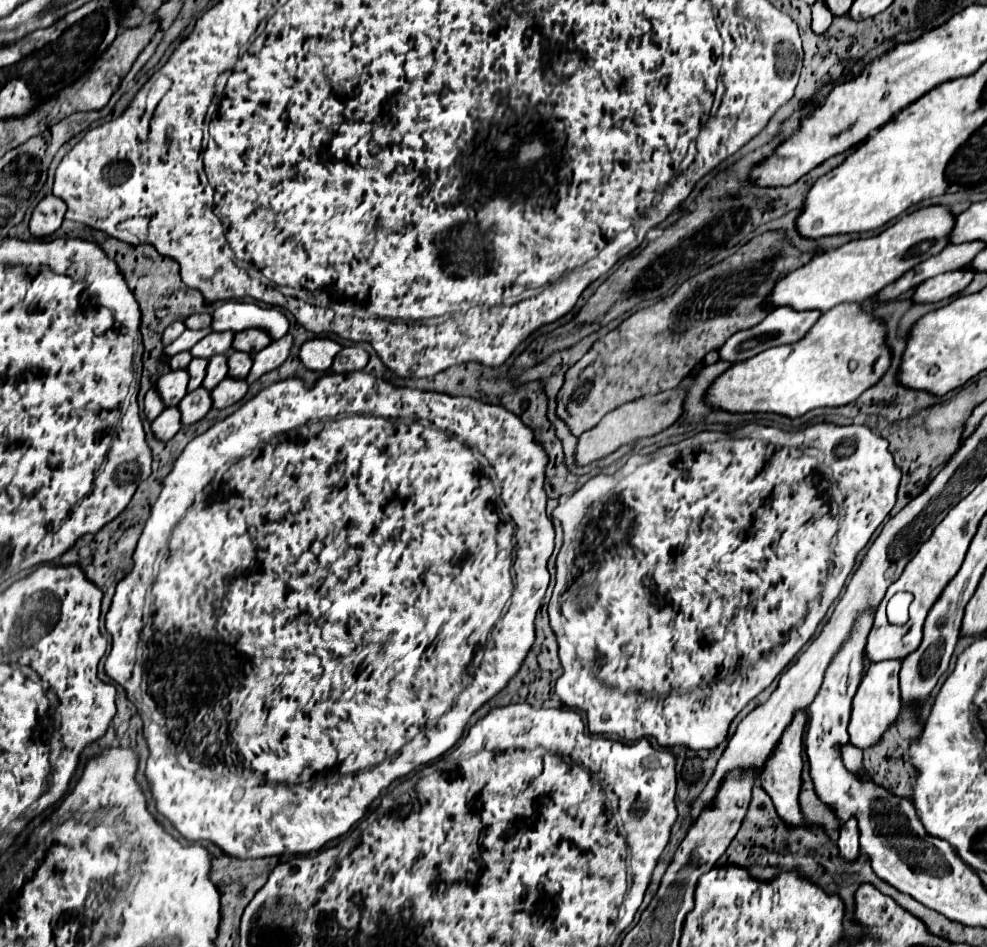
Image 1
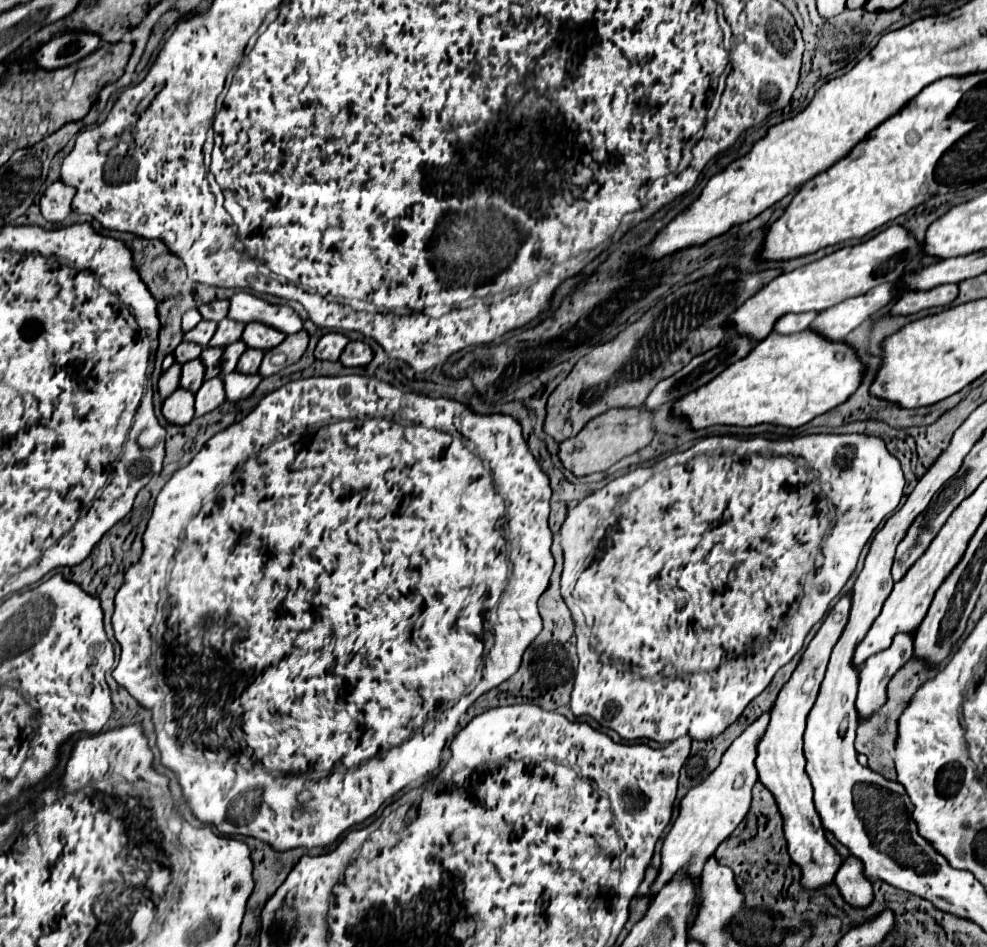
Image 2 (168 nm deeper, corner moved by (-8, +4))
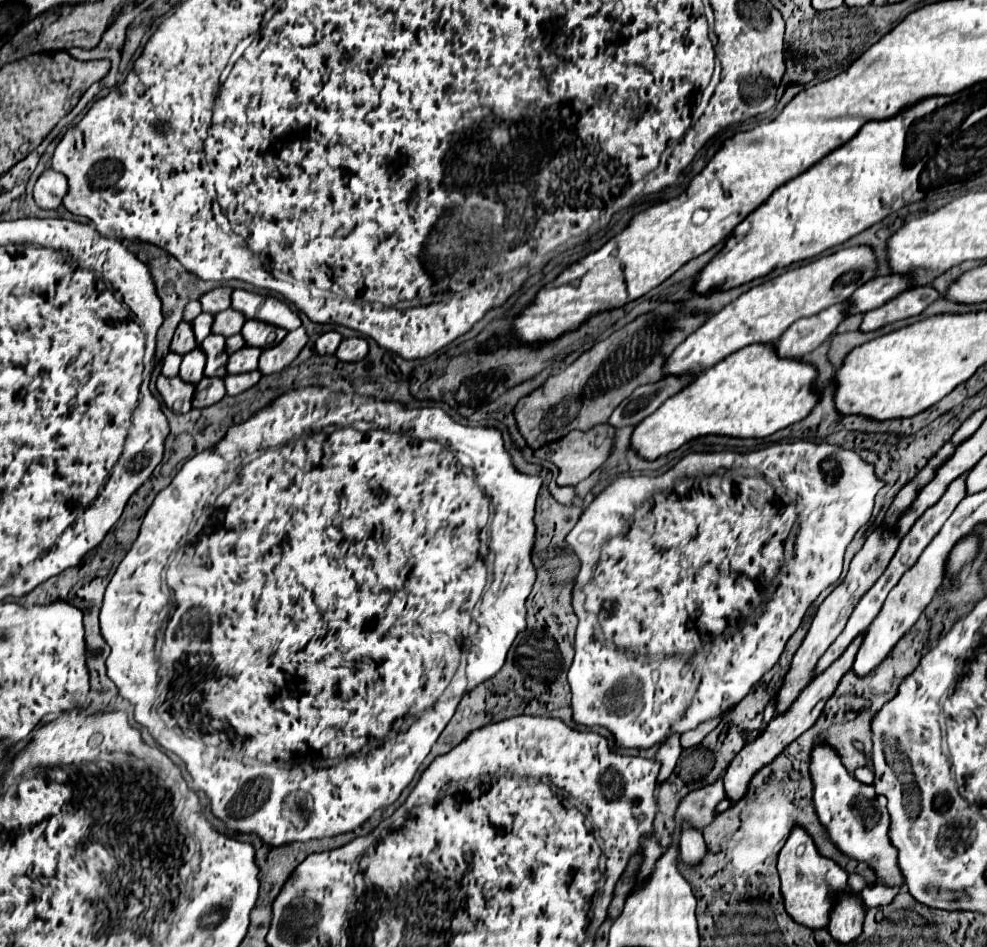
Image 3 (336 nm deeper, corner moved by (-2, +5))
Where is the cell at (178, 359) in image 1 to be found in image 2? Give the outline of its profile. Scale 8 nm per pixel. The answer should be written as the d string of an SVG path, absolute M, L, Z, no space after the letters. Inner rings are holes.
M180 342L180 346L174 350L174 358L176 362L184 364L184 362L190 362L194 358L198 358L202 352L202 346L200 344L194 344L194 342Z

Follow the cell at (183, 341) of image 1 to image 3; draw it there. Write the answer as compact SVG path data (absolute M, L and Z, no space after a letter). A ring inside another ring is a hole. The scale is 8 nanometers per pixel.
M200 313L194 321L192 321L192 329L196 335L196 341L202 343L206 335L210 335L212 331L212 315L210 313Z

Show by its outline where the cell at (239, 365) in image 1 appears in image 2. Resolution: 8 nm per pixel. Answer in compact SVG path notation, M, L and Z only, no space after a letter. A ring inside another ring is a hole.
M248 348L248 350L240 356L240 360L238 360L238 364L236 364L236 370L242 372L242 374L256 374L258 368L260 368L262 358L264 358L264 352L262 352L262 350Z

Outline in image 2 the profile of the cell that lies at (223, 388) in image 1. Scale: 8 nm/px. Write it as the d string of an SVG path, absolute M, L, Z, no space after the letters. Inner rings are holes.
M232 372L224 376L224 384L226 384L226 400L230 402L238 402L248 398L256 386L260 384L262 376L260 374L240 374L240 372Z

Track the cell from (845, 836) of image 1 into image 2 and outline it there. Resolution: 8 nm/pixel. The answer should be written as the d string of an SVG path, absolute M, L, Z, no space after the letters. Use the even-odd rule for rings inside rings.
M846 858L834 882L844 902L852 904L852 908L868 908L872 904L872 884L864 878L864 864L858 858Z

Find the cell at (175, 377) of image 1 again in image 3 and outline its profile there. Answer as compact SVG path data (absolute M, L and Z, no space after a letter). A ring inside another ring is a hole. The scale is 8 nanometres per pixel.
M200 347L186 353L180 365L180 379L196 385L204 377L204 361L206 361L206 355L200 351Z

